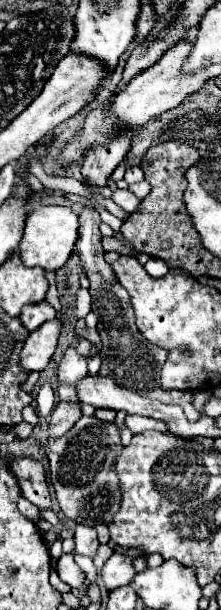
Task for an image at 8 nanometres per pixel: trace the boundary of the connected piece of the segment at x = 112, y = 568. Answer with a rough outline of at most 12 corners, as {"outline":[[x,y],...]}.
{"outline":[[114,553],[102,567],[104,587],[128,585],[132,559]]}

